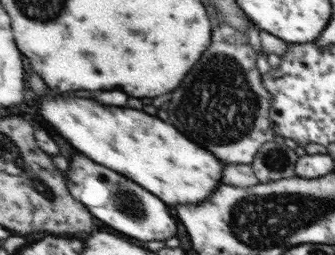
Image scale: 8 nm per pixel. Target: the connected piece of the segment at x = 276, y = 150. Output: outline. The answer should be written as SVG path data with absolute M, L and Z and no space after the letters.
M268 141L266 146L260 148L258 160L250 164L252 175L260 184L266 184L282 178L292 178L295 174L295 166L298 156L284 143Z

